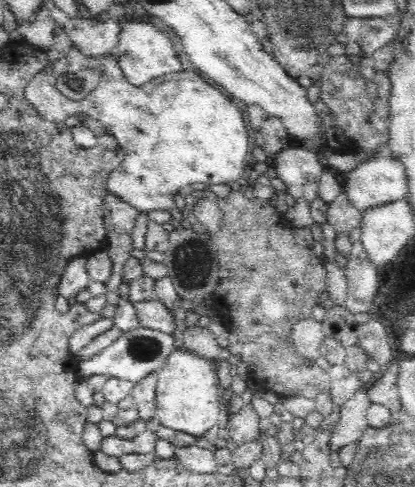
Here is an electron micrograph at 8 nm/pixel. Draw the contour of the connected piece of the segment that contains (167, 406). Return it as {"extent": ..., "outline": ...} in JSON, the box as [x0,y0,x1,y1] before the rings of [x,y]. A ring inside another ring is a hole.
{"extent":[155,350,220,436],"outline":[[[175,350],[166,364],[157,371],[157,410],[155,418],[161,425],[192,436],[202,436],[218,424],[220,416],[219,376],[213,359],[192,352]]]}

